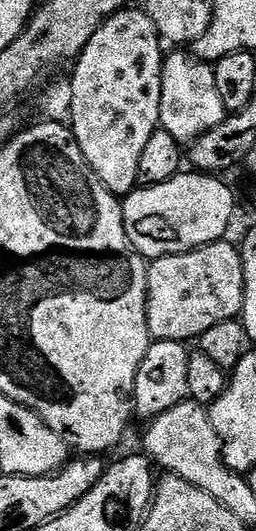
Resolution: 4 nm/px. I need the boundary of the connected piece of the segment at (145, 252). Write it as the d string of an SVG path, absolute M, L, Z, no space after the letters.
M181 172L162 184L133 190L122 202L124 227L132 247L145 260L155 260L221 241L232 222L236 198L231 188L220 181L219 177L203 172Z

